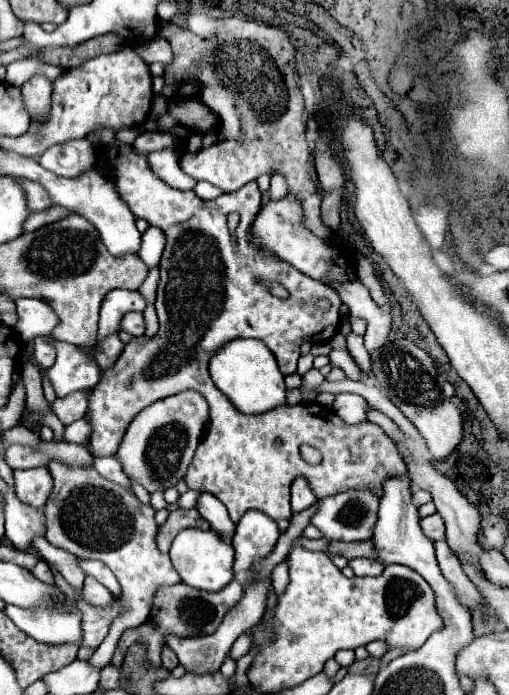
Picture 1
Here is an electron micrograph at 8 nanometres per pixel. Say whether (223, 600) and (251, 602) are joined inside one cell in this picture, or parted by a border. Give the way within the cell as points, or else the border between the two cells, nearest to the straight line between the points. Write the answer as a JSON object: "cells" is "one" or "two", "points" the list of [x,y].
{"cells":"two","points":[[168,647],[166,639],[169,636],[192,638],[214,634],[223,623],[227,612],[235,604],[238,604],[239,600],[243,597],[244,585]]}

